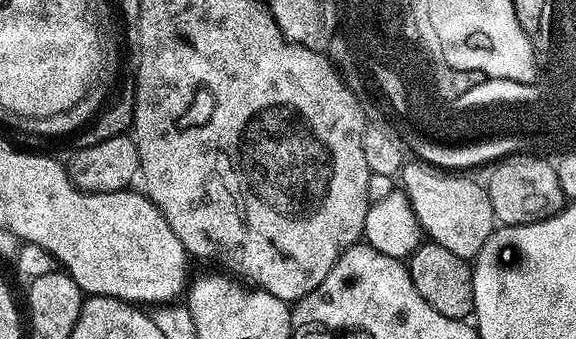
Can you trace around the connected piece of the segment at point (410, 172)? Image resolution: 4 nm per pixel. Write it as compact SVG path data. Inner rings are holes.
M412 160L400 171L398 178L400 182L401 180L404 181L403 193L407 194L412 204L412 210L415 211L416 218L420 221L423 233L431 241L442 244L442 248L454 252L454 256L472 260L486 244L486 240L497 225L497 221L494 212L490 208L490 196L487 189L481 183L479 186L478 183L471 182L468 178L455 178L452 174L455 173L441 172L439 169L433 168L420 160Z

